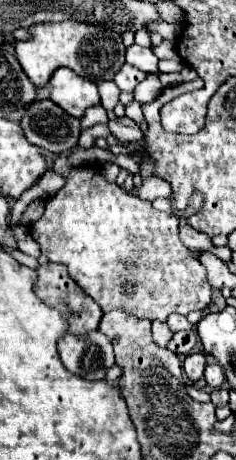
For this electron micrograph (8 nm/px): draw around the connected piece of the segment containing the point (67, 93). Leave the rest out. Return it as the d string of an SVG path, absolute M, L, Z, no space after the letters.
M70 69L54 71L50 85L52 85L50 99L64 111L68 111L72 117L80 119L88 107L100 105L98 87L92 81L74 75L74 71Z

